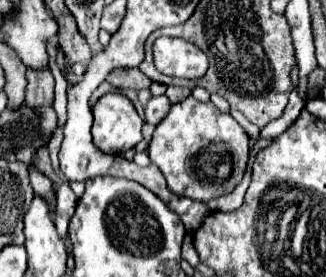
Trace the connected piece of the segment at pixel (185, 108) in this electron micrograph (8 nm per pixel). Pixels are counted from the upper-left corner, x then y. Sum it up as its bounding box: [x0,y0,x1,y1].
[148,97,250,201]

